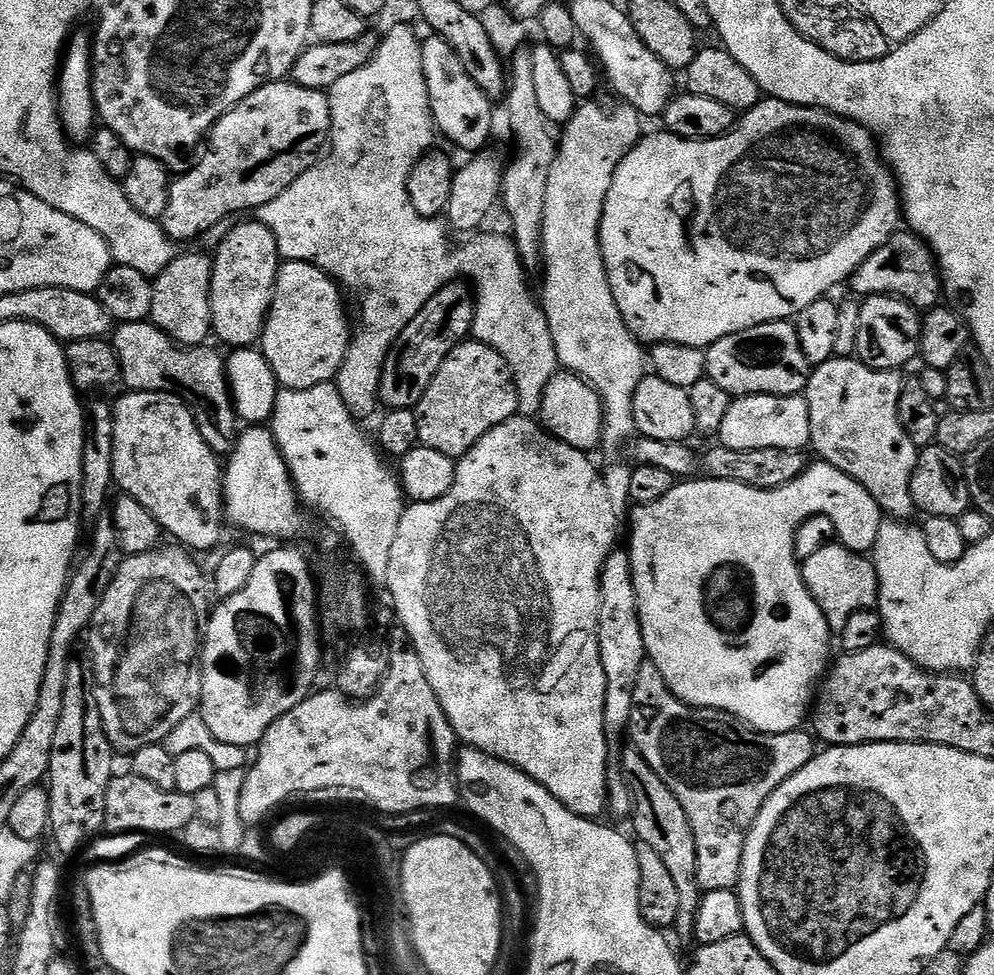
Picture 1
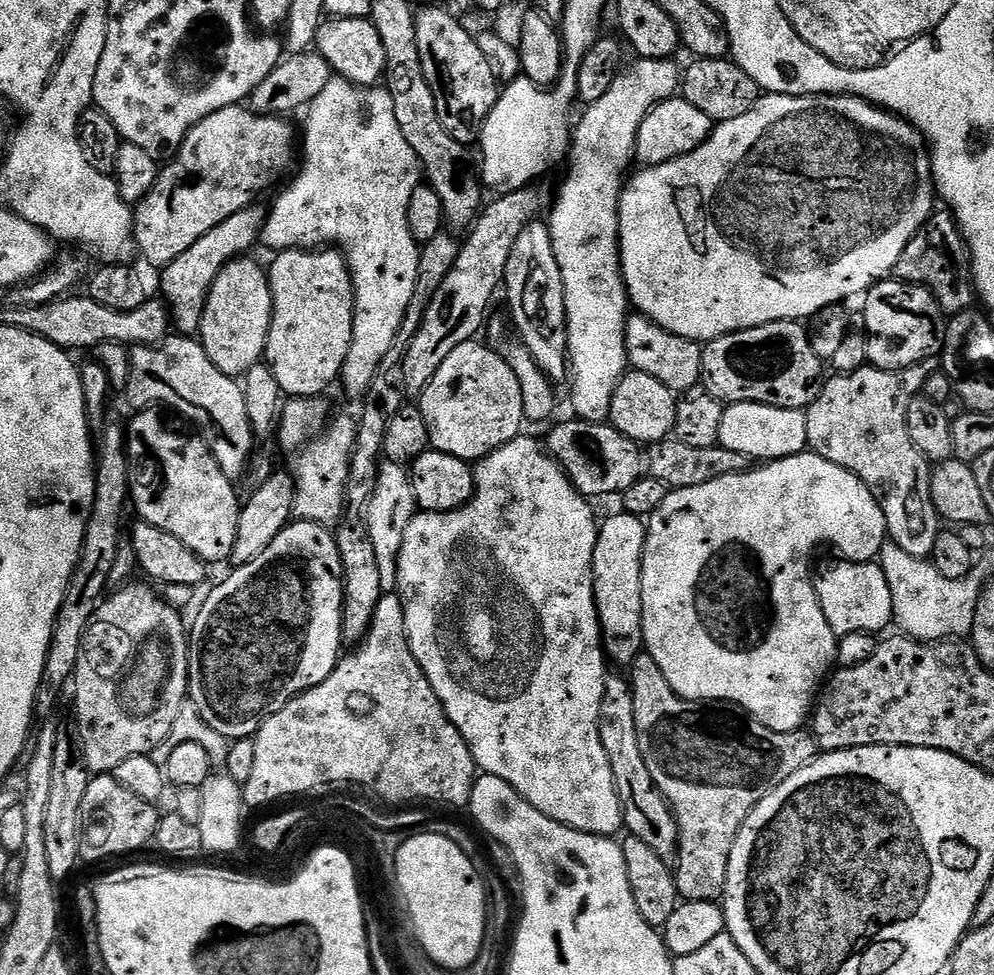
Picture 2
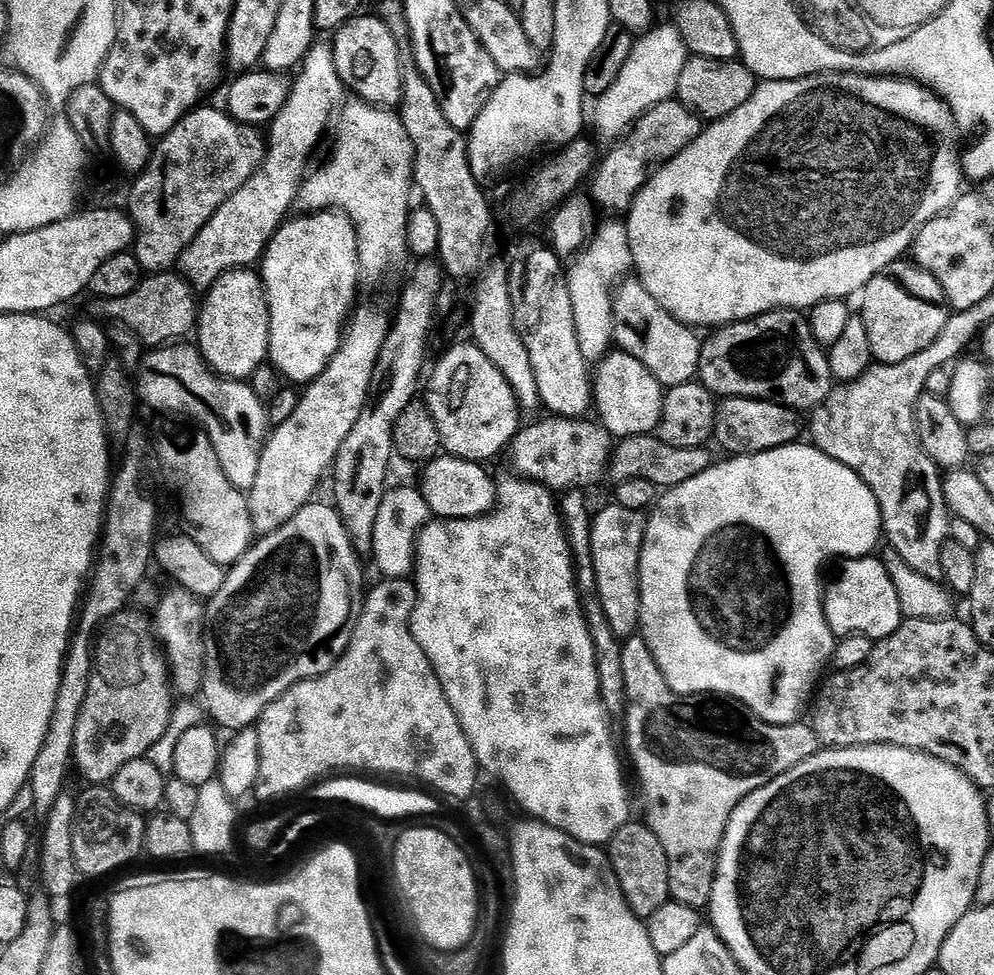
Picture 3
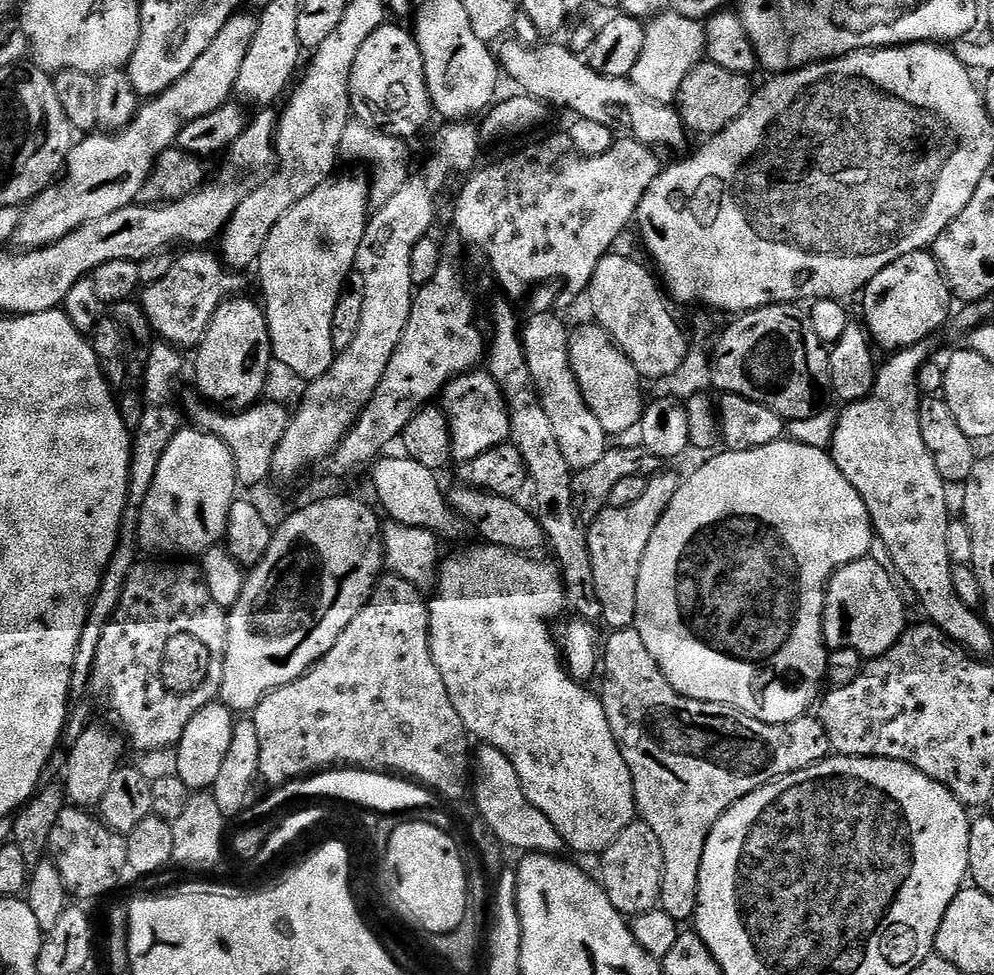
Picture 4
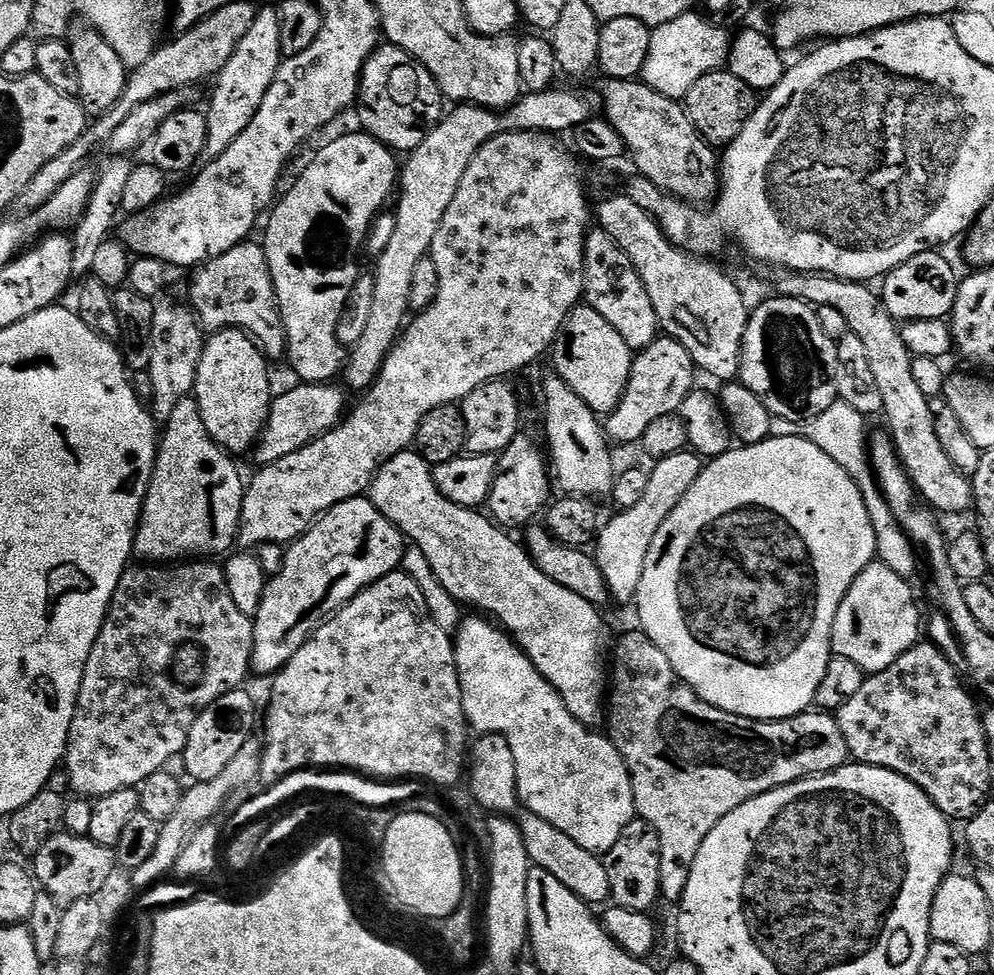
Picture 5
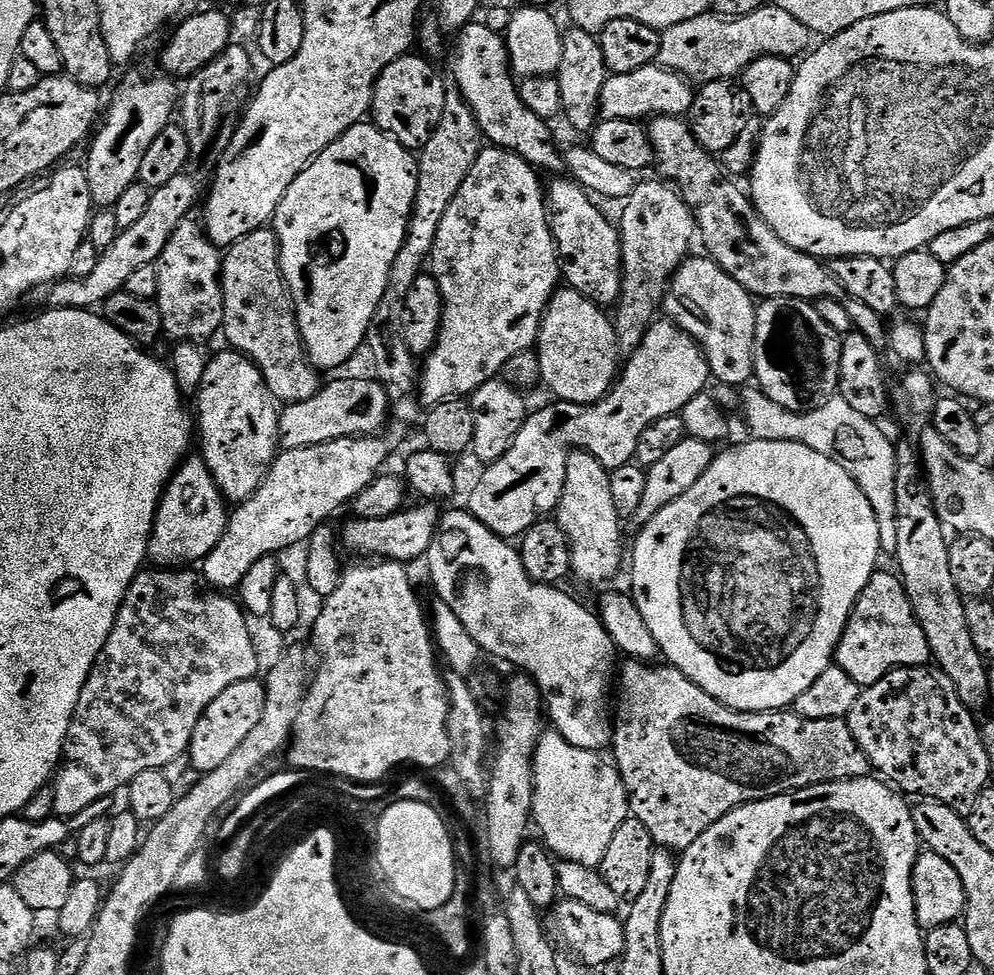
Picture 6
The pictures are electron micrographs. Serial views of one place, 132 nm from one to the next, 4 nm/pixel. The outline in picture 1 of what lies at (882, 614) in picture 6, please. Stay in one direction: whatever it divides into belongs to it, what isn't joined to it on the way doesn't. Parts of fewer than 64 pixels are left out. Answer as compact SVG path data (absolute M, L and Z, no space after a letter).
M843 543L840 544L824 544L802 560L806 586L814 602L818 602L818 610L822 610L833 634L838 634L842 626L846 626L847 620L853 614L858 614L858 610L875 609L880 603L876 565L867 555L854 552Z

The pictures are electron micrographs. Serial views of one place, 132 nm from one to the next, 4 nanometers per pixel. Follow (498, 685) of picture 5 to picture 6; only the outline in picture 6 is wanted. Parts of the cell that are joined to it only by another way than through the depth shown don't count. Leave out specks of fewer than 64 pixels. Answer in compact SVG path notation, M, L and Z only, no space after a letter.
M544 730L541 731L532 759L532 819L535 831L537 828L544 835L542 840L549 853L555 854L560 860L578 862L595 869L599 869L602 858L606 858L606 850L618 826L622 826L622 822L630 816L626 786L620 772L611 759L603 758L599 752L572 746L558 731Z

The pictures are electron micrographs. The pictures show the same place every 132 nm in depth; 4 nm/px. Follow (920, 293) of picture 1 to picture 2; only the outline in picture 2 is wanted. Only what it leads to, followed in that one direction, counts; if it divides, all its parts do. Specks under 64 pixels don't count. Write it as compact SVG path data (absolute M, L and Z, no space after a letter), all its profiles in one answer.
M937 211L927 224L917 230L914 238L910 238L906 250L902 250L898 258L894 276L907 284L921 284L923 288L929 288L940 304L940 311L955 314L974 304L972 261L968 246L964 243L964 235L956 225L955 216L951 211L943 211Z

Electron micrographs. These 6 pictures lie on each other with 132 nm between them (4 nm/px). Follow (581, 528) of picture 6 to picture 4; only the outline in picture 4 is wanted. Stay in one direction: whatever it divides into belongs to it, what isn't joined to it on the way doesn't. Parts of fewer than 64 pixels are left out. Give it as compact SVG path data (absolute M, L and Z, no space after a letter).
M538 310L538 318L529 315L523 325L520 337L526 350L526 362L530 366L532 381L540 396L542 406L546 406L546 414L554 426L554 434L558 437L566 462L579 470L586 466L594 466L598 458L610 447L610 437L602 430L602 422L594 418L590 406L582 398L582 390L576 381L576 375L570 362L568 349L569 325L564 325L554 313Z

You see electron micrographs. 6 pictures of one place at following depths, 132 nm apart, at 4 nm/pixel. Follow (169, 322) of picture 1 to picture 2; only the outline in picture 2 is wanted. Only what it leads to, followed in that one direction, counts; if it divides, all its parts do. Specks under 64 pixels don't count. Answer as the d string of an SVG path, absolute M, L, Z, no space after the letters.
M260 206L244 208L238 214L226 218L210 234L202 234L186 254L178 254L174 262L163 265L164 277L160 280L162 299L172 314L175 331L180 334L196 334L200 331L202 314L208 301L210 290L222 271L230 261L243 257L261 239L264 230L265 209Z

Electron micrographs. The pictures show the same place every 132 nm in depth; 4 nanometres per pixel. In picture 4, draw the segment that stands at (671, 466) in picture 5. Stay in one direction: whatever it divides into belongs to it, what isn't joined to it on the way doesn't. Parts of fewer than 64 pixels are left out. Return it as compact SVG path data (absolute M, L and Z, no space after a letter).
M667 470L661 471L649 479L638 502L621 508L603 508L598 518L587 525L590 562L594 565L594 586L598 590L598 602L602 602L603 623L609 624L609 629L631 628L635 625L638 610L638 570L642 566L642 554L646 554L646 546L650 546L650 534L654 534L654 526L658 526L670 502L674 502L674 494L678 494L681 483L681 477L678 478Z

